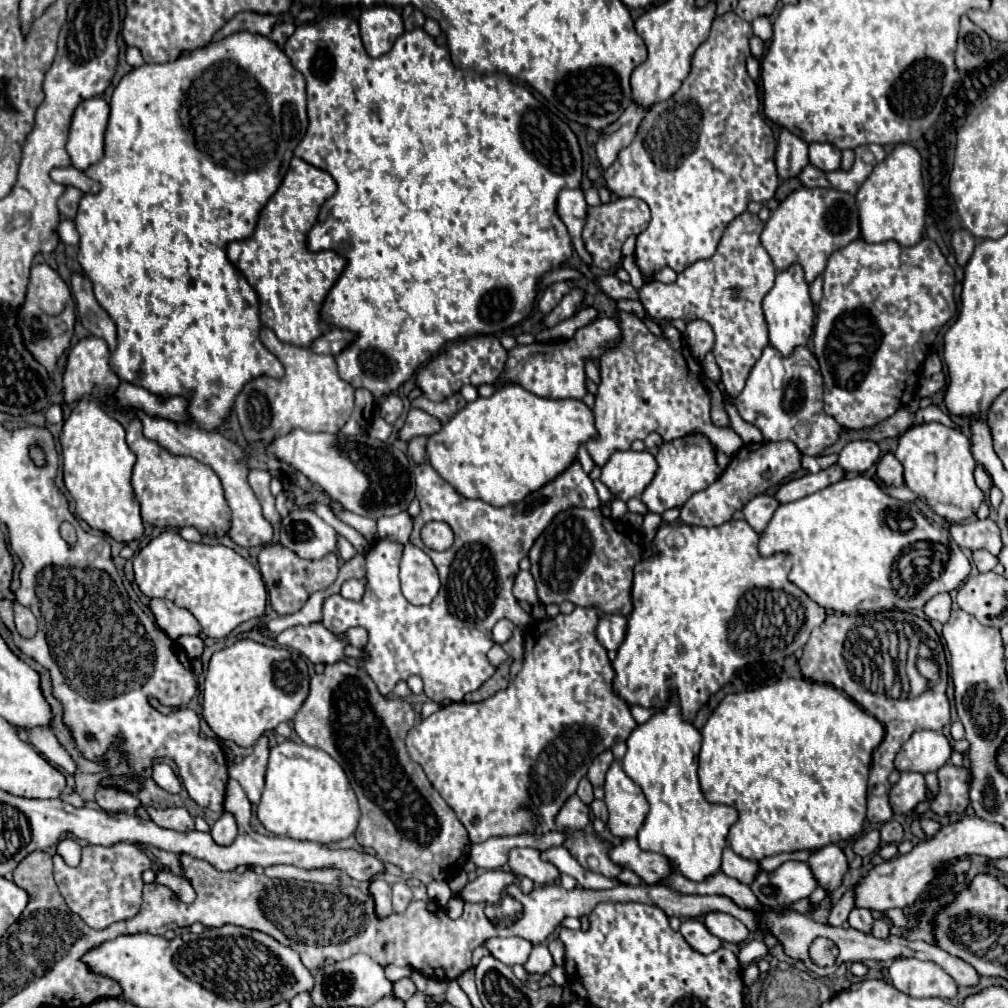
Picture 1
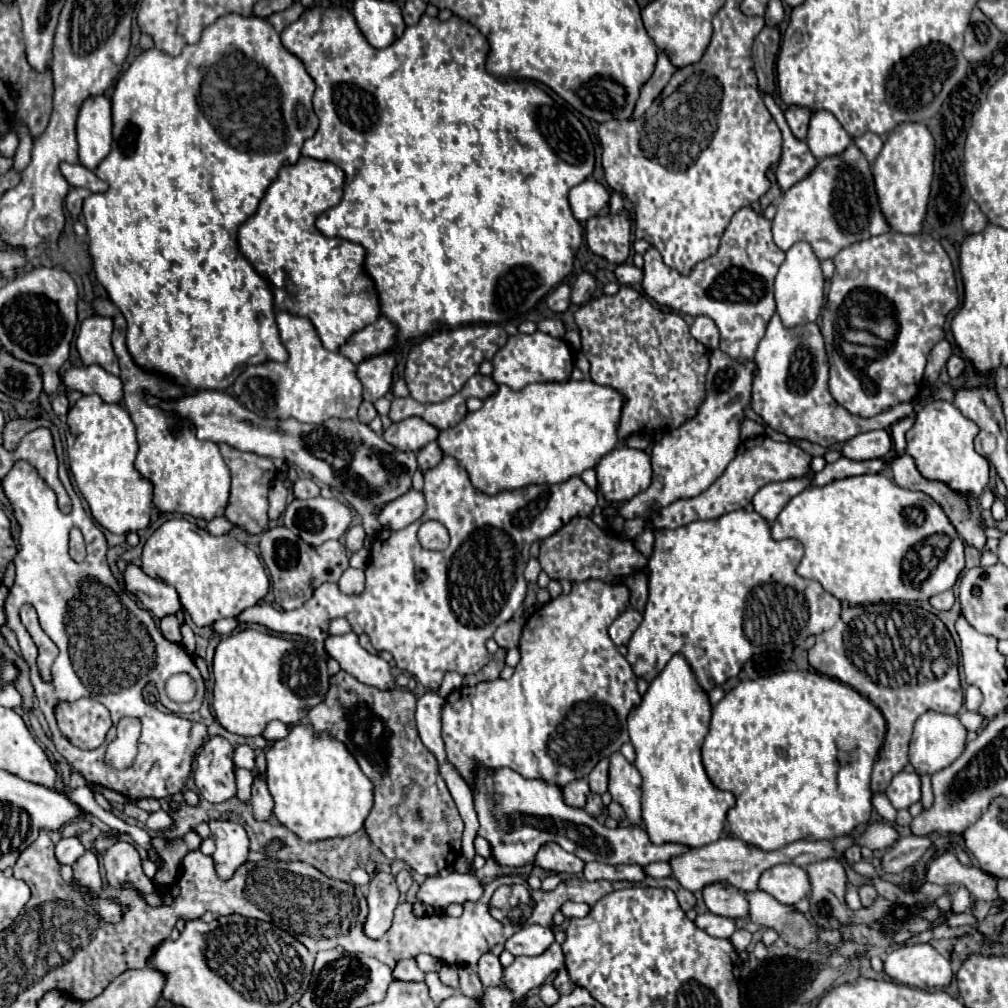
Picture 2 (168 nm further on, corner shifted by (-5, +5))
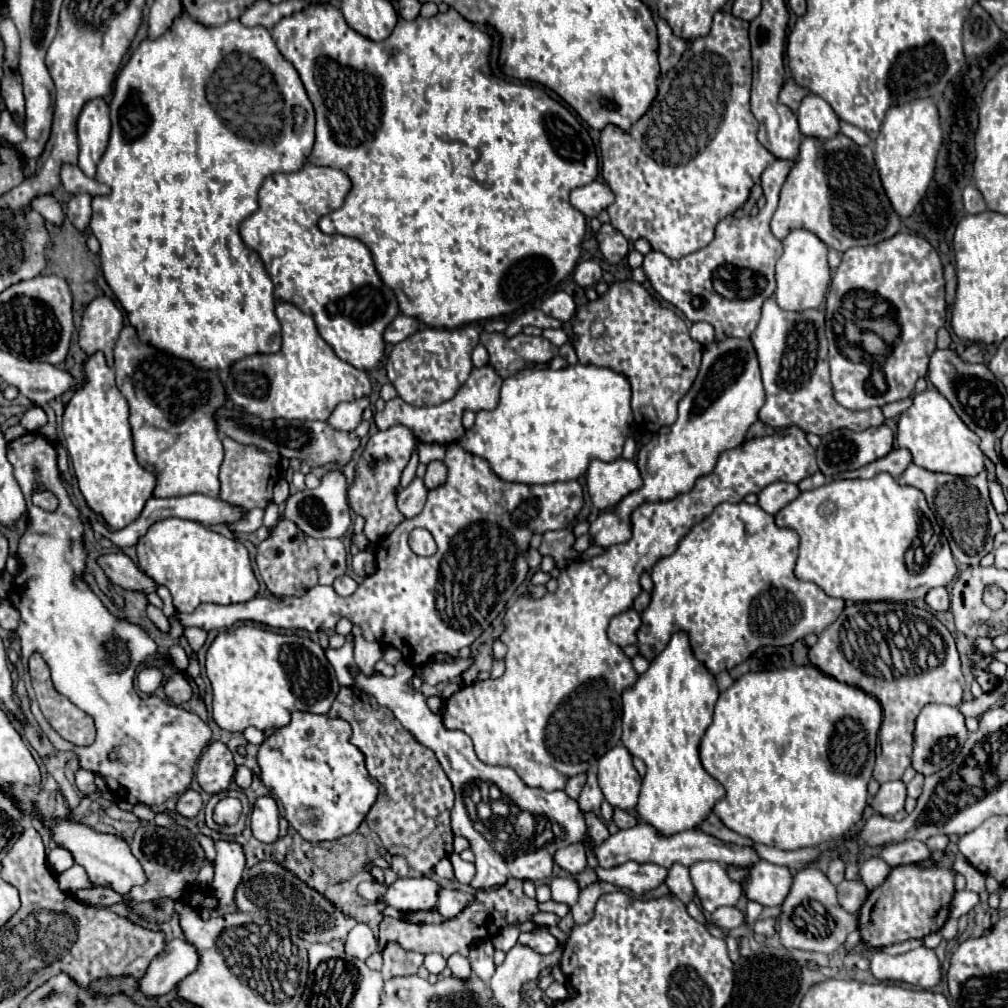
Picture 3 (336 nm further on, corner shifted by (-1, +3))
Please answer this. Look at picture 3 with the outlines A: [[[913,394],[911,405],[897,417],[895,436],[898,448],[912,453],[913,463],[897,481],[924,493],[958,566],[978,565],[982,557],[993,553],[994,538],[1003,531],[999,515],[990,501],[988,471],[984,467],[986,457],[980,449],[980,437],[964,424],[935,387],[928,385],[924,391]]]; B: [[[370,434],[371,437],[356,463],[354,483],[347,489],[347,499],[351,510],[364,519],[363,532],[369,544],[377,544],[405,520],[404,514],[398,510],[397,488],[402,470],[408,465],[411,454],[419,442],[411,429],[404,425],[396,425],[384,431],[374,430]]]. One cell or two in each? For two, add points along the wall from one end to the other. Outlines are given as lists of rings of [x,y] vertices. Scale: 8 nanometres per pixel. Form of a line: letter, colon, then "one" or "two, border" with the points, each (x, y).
A: two, border (913, 462), (920, 467), (935, 472), (945, 472), (960, 476), (974, 475), (984, 468)
B: one

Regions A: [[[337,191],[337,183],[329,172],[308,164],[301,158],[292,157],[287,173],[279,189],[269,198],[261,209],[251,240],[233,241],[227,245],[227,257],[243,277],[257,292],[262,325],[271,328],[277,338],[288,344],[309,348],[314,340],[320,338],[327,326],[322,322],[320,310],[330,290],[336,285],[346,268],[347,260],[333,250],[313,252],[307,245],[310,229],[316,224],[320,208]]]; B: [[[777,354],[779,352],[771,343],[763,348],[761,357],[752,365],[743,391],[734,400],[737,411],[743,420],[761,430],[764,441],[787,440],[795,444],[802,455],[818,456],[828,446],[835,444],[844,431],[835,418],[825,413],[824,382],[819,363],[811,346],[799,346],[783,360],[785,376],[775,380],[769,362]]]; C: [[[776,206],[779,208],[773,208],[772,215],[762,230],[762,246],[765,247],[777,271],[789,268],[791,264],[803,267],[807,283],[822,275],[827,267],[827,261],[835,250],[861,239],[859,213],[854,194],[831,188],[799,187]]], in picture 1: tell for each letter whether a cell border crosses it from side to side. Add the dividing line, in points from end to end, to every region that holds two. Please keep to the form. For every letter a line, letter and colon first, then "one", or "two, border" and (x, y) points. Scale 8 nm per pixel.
A: one
B: one
C: one

